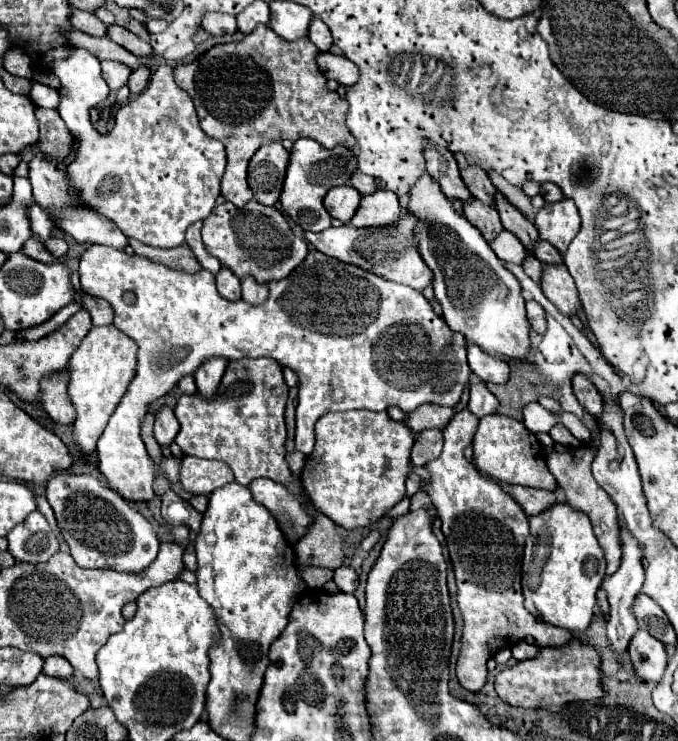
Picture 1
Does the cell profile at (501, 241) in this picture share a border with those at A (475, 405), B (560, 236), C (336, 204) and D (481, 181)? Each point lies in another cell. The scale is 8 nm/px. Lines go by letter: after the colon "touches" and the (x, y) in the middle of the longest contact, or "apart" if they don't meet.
A: apart
B: apart
C: apart
D: apart

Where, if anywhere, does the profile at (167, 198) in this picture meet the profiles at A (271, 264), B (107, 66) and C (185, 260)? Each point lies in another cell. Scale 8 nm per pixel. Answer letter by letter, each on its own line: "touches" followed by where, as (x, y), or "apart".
A: touches (210, 213)
B: touches (103, 77)
C: touches (154, 246)

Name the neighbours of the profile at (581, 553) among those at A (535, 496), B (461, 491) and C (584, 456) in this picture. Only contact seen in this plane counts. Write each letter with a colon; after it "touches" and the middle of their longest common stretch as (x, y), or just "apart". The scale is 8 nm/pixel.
A: touches (543, 511)
B: touches (522, 592)
C: touches (593, 532)

